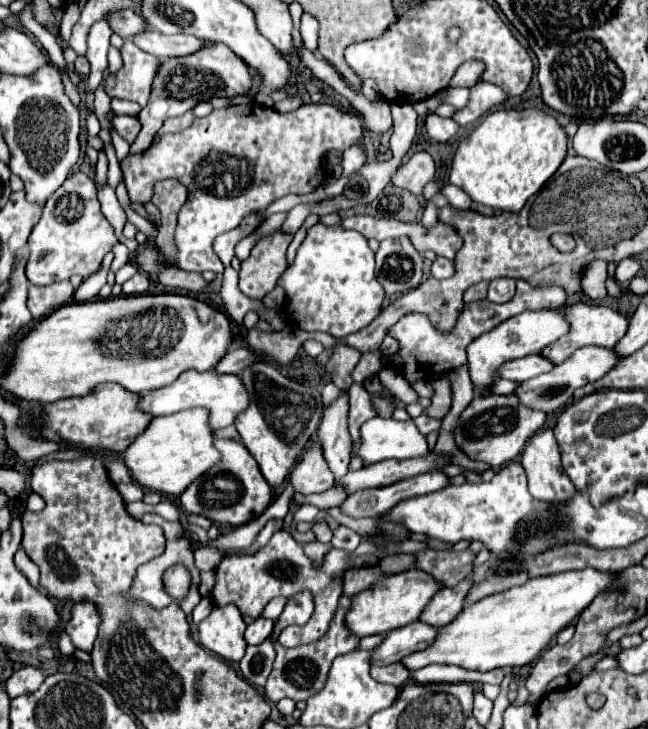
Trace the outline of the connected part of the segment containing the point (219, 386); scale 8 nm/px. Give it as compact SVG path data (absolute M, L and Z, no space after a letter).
M189 369L173 385L167 385L163 389L155 389L147 395L141 395L137 409L157 417L157 415L171 415L171 413L177 413L183 409L203 407L209 411L209 425L213 429L219 429L219 427L233 425L237 413L247 409L247 405L249 405L249 395L247 395L247 391L237 375L219 375L213 371L199 373L195 369Z

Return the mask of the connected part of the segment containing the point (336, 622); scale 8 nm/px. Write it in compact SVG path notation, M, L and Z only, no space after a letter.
M347 595L339 597L339 609L335 611L335 617L331 619L331 629L327 629L323 639L313 641L311 645L299 645L299 647L293 647L293 649L275 643L277 657L275 657L275 663L273 663L273 671L271 671L271 675L265 683L265 697L271 703L281 701L283 697L289 697L293 701L309 699L313 693L317 693L325 685L331 661L357 647L359 639L355 639L345 627L345 615L349 611L349 605L351 605L351 597L347 597Z

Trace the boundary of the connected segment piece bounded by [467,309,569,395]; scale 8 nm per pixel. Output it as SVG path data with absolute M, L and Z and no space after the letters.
M543 309L543 311L519 313L519 315L503 321L503 325L497 325L495 329L491 329L491 331L483 333L481 337L477 337L467 347L467 359L469 359L467 365L469 365L473 385L475 385L475 393L477 395L487 393L487 387L497 379L497 369L505 361L539 353L543 347L557 341L567 331L569 331L569 323L565 321L565 317L561 315L559 309Z

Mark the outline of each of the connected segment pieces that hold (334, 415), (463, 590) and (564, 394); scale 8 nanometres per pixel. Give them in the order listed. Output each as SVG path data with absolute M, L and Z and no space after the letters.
M341 393L333 403L329 403L317 429L317 439L323 445L323 455L335 479L347 473L347 465L351 459L351 435L347 429L347 413L349 395Z
M465 579L451 589L447 589L447 587L439 589L439 593L435 593L431 603L427 603L427 609L423 609L423 613L419 615L419 621L427 623L431 627L441 627L441 625L451 623L463 609L469 587L471 587L471 581Z
M583 347L577 349L571 357L567 357L567 361L555 365L549 373L543 373L539 377L527 379L523 383L517 385L517 389L513 391L515 397L519 397L521 405L527 405L529 409L541 409L543 413L551 413L561 409L563 405L567 405L567 401L571 401L573 391L581 385L593 383L597 379L601 379L607 369L611 369L611 365L615 365L619 359L613 353L613 349L603 349L603 347Z

